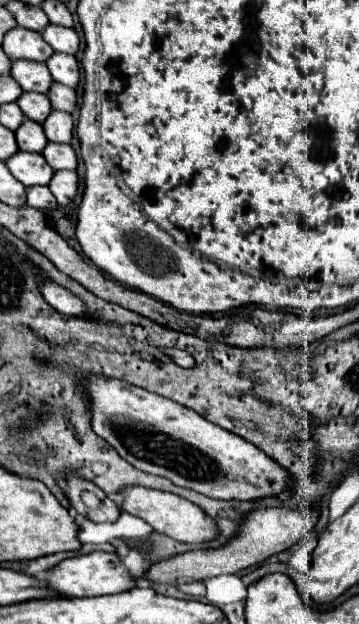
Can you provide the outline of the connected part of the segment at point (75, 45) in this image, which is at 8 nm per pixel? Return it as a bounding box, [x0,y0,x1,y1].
[41,23,79,55]

